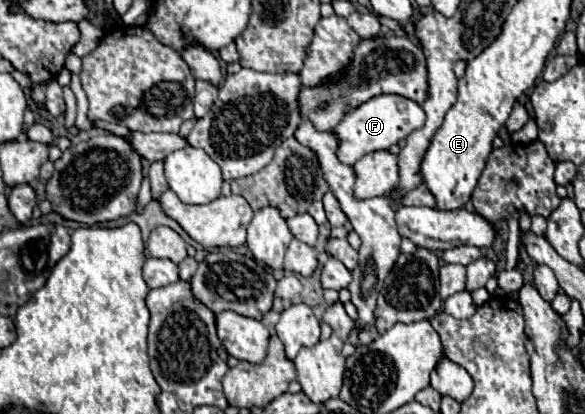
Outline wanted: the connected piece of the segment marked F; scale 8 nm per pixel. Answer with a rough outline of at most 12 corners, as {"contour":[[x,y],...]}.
{"contour":[[377,95],[335,129],[337,159],[355,165],[423,127],[425,111]]}

